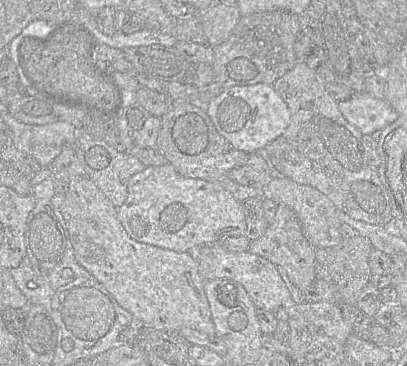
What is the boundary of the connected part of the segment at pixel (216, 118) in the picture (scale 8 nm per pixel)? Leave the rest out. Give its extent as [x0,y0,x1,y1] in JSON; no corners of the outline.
[205,83,290,153]

